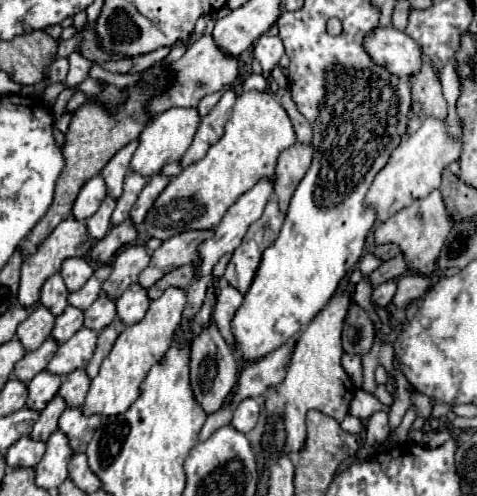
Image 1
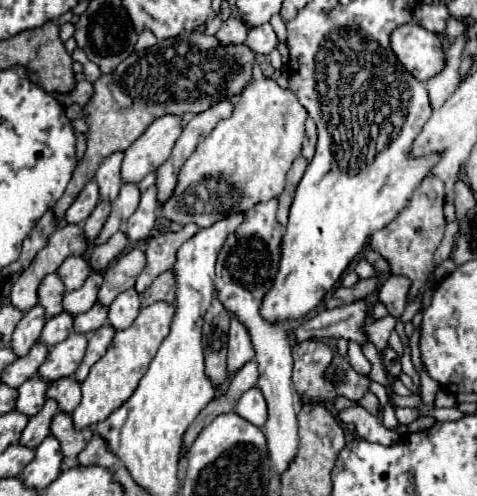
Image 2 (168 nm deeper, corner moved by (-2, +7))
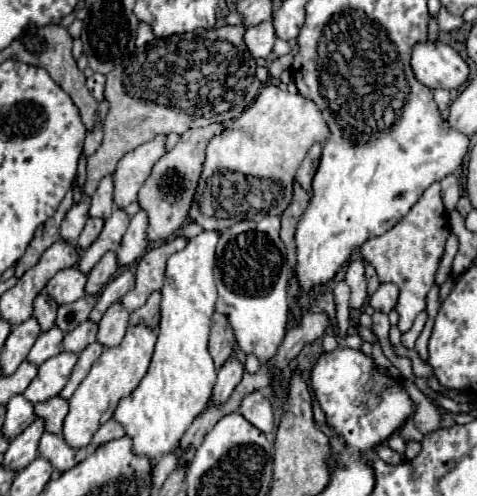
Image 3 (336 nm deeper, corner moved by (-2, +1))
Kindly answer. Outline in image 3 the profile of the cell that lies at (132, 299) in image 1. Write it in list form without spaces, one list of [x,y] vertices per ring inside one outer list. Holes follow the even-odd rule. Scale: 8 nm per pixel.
[[[115,302],[107,308],[103,318],[99,320],[99,332],[97,332],[97,342],[103,344],[105,348],[117,346],[129,326],[129,312],[121,306],[121,302]]]

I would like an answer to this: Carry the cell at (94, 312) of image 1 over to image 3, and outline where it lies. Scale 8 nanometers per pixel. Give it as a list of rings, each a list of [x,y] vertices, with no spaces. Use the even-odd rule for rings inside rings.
[[[87,320],[83,324],[79,324],[73,332],[65,334],[63,338],[63,350],[67,352],[83,352],[91,342],[95,342],[95,336],[97,336],[97,324]]]

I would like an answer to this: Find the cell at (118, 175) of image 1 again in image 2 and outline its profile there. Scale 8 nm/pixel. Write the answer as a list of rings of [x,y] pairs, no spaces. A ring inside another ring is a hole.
[[[115,152],[109,158],[103,160],[103,164],[99,166],[95,178],[101,190],[101,200],[109,200],[113,202],[119,196],[119,188],[123,184],[121,180],[121,160],[123,160],[123,152]]]

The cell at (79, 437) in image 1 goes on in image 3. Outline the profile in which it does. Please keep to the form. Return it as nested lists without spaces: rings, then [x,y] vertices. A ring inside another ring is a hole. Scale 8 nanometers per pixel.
[[[45,432],[41,436],[41,442],[39,442],[39,456],[41,458],[47,458],[51,462],[51,466],[63,474],[69,468],[73,468],[75,464],[79,464],[87,456],[87,450],[71,448],[63,440],[63,436]]]

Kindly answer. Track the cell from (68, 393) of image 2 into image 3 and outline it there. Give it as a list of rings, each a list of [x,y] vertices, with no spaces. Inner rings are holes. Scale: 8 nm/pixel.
[[[55,396],[47,402],[35,404],[35,416],[45,422],[45,432],[51,432],[51,434],[61,434],[63,418],[67,416],[67,412],[69,412],[67,400],[59,398],[59,396]]]

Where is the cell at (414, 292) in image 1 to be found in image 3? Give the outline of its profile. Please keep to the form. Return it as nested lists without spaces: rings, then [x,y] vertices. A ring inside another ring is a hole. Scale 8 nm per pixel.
[[[381,284],[377,292],[371,294],[369,304],[373,306],[373,310],[389,314],[397,304],[397,296],[399,296],[399,288],[395,284]]]

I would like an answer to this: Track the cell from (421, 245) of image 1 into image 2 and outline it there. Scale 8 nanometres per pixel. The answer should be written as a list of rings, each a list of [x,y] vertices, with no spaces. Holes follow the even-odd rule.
[[[427,176],[415,188],[409,204],[397,214],[397,218],[371,236],[371,248],[389,260],[391,272],[407,276],[411,280],[413,286],[409,298],[413,298],[419,292],[427,276],[433,272],[433,252],[441,244],[447,226],[443,216],[443,202],[445,202],[443,182],[437,176]]]

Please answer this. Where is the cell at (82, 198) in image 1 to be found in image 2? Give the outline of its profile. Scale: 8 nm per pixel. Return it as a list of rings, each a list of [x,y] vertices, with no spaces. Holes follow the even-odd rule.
[[[91,180],[81,190],[81,194],[75,198],[75,202],[69,206],[69,210],[65,214],[65,220],[71,222],[71,224],[85,222],[85,218],[93,212],[93,208],[97,206],[97,202],[99,202],[99,186],[97,186],[95,180]]]

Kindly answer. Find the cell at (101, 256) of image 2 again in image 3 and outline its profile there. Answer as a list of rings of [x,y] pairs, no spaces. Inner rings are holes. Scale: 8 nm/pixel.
[[[107,252],[99,264],[87,274],[87,284],[85,284],[85,292],[91,296],[97,296],[103,286],[117,274],[117,258],[113,252]]]

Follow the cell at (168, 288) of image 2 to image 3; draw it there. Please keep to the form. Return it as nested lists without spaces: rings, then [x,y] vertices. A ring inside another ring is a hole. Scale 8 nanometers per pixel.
[[[153,292],[149,296],[149,300],[145,302],[145,306],[137,308],[135,312],[131,312],[129,316],[129,324],[131,326],[147,326],[147,328],[157,328],[159,326],[159,300],[161,300],[161,294],[159,292]]]

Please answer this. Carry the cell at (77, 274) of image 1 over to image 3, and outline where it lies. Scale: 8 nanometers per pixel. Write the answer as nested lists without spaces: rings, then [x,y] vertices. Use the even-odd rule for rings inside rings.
[[[65,268],[61,272],[57,272],[45,286],[45,294],[51,296],[59,306],[63,304],[73,304],[75,300],[85,296],[85,282],[87,276],[73,268]]]

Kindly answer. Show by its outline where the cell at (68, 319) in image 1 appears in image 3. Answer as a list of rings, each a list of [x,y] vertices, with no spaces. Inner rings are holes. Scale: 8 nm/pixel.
[[[53,326],[53,328],[47,330],[47,332],[43,332],[43,334],[37,338],[37,342],[33,344],[31,352],[27,354],[27,362],[39,366],[39,364],[43,364],[45,360],[57,356],[57,354],[63,350],[63,346],[61,346],[63,336],[65,336],[65,334],[63,334],[57,326]]]

